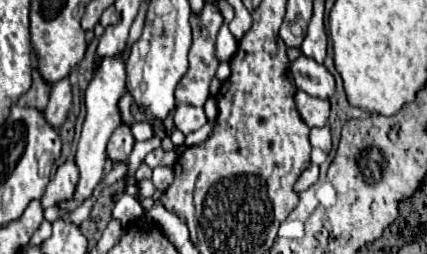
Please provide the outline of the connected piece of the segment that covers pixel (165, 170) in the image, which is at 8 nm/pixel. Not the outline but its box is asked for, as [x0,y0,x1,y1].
[151,167,173,191]

